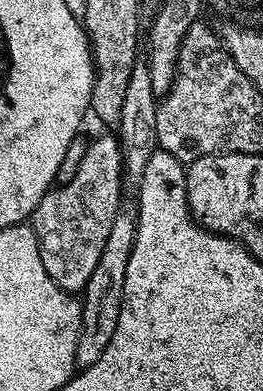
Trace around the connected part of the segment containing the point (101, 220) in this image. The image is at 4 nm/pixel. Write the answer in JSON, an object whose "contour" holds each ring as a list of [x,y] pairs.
{"contour":[[[94,136],[87,155],[83,155],[83,163],[79,163],[79,171],[75,171],[66,185],[50,188],[35,207],[31,224],[39,243],[39,259],[43,259],[47,275],[51,275],[61,289],[74,295],[84,290],[91,271],[95,271],[95,263],[99,263],[99,255],[103,255],[122,196],[121,142],[116,136]]]}

